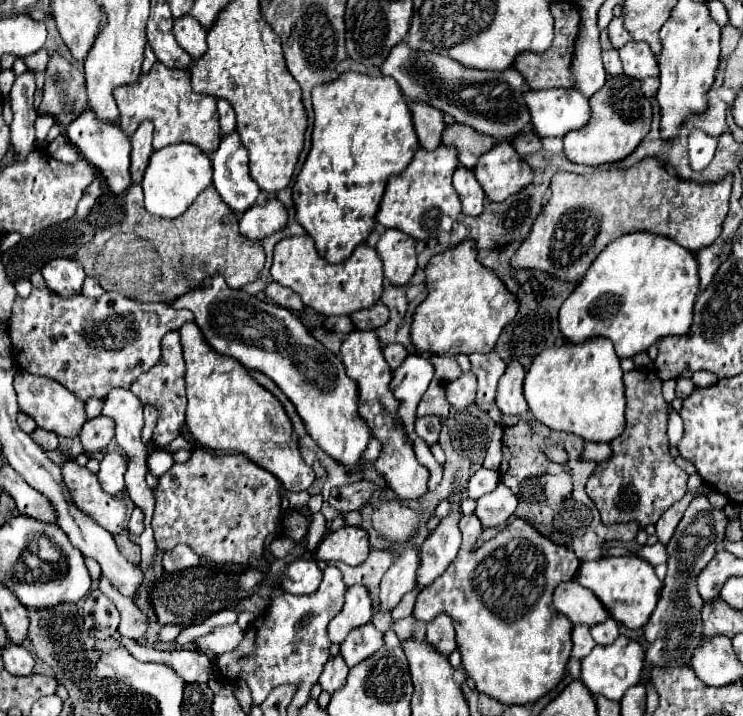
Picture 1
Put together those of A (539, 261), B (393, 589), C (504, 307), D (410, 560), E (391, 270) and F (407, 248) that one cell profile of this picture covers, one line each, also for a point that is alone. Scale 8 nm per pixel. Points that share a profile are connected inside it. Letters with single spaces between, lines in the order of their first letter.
A
B D
C
E F

